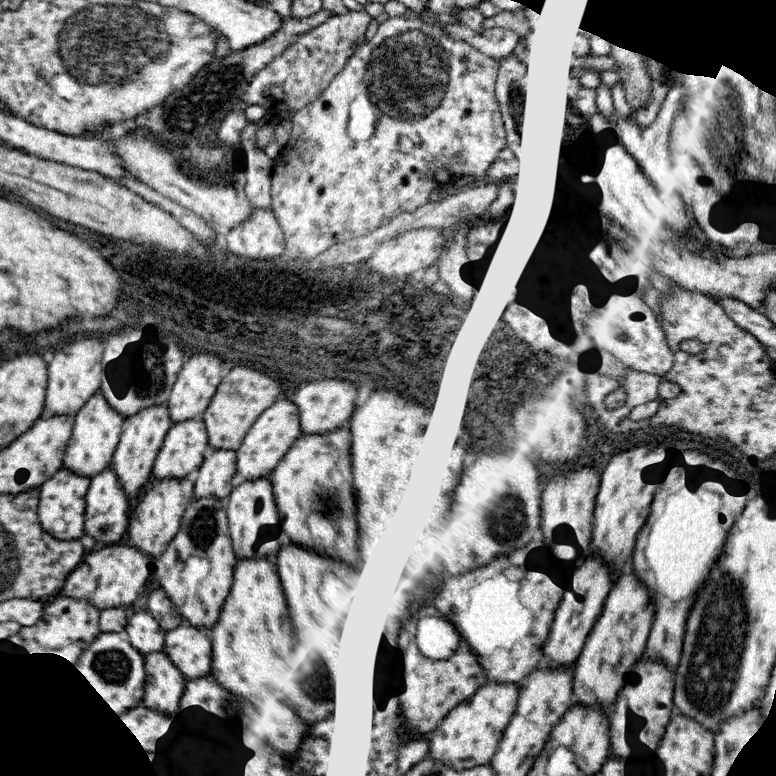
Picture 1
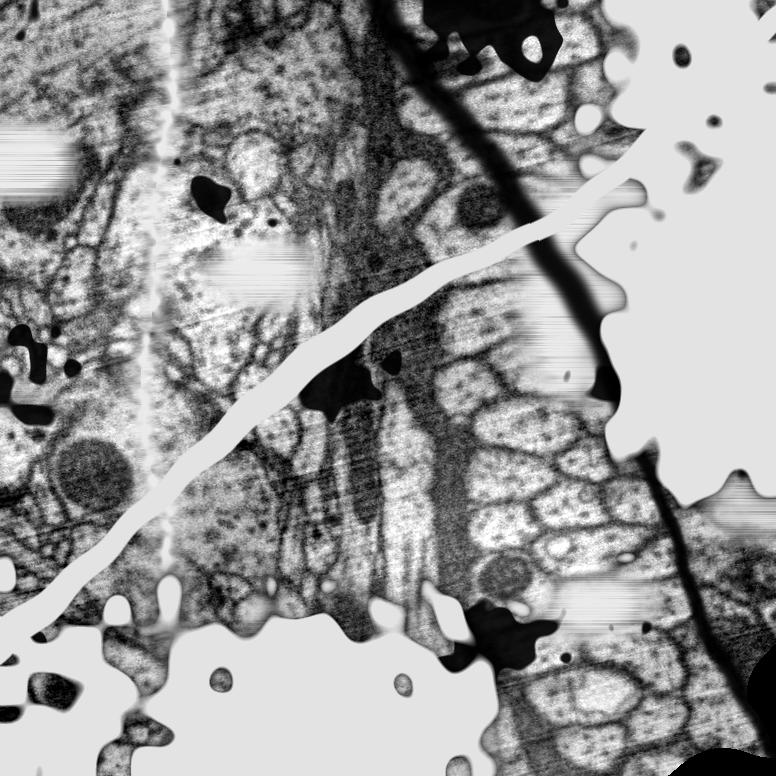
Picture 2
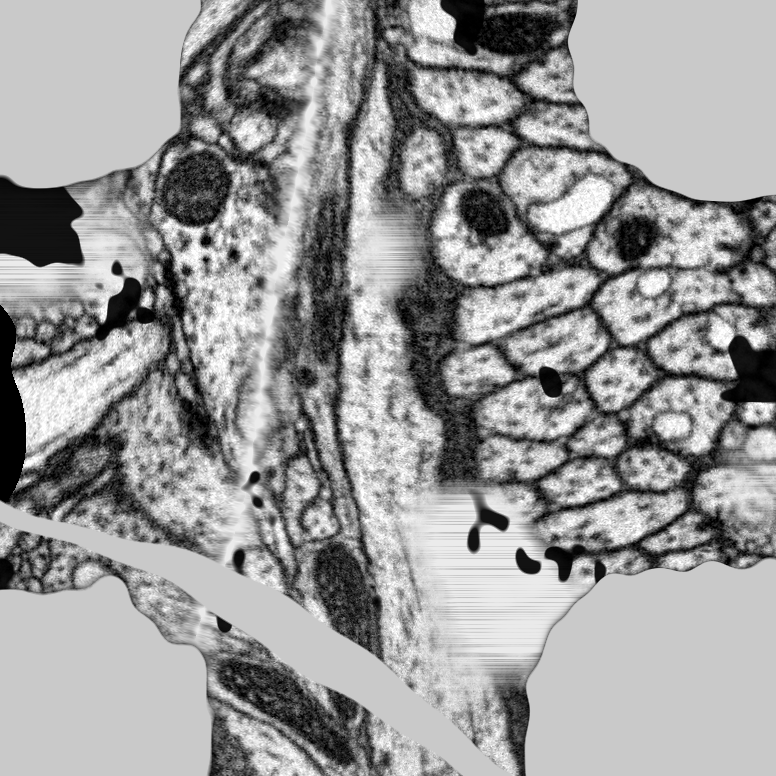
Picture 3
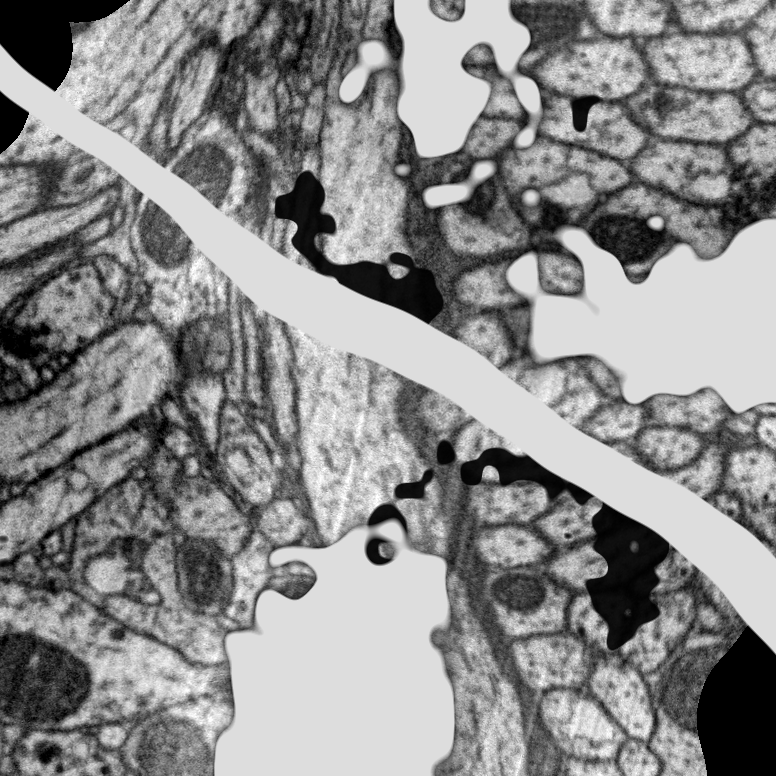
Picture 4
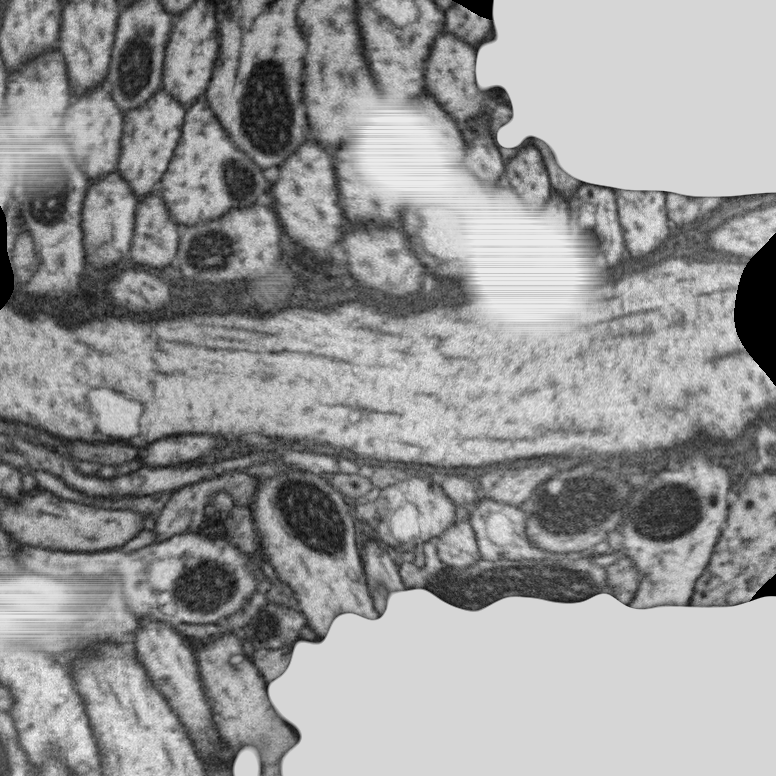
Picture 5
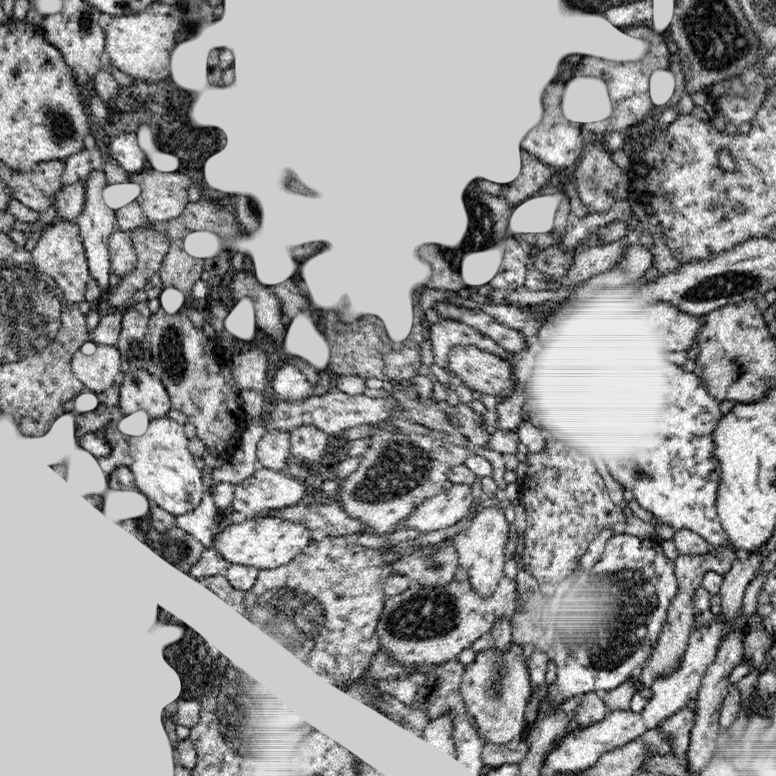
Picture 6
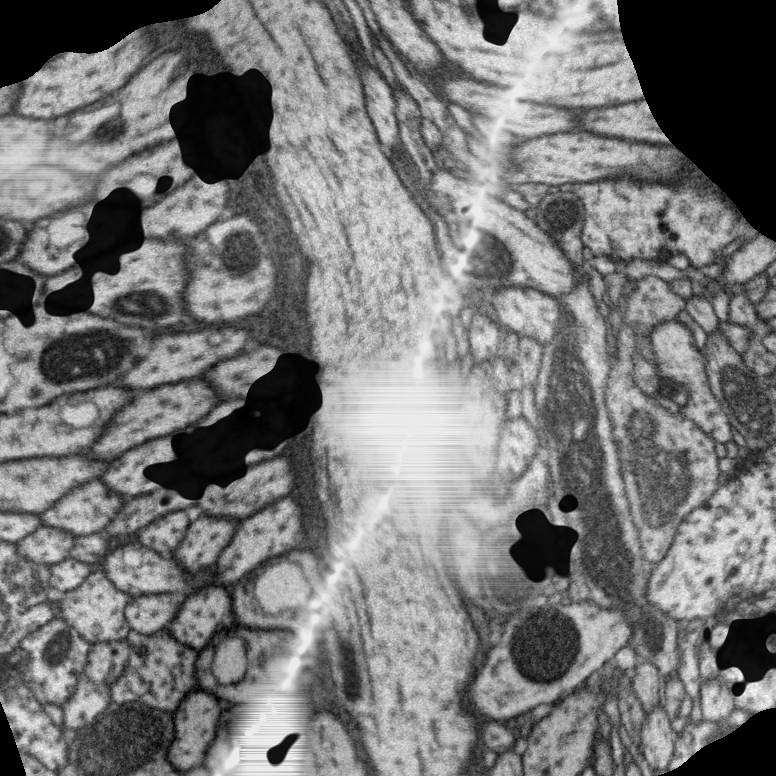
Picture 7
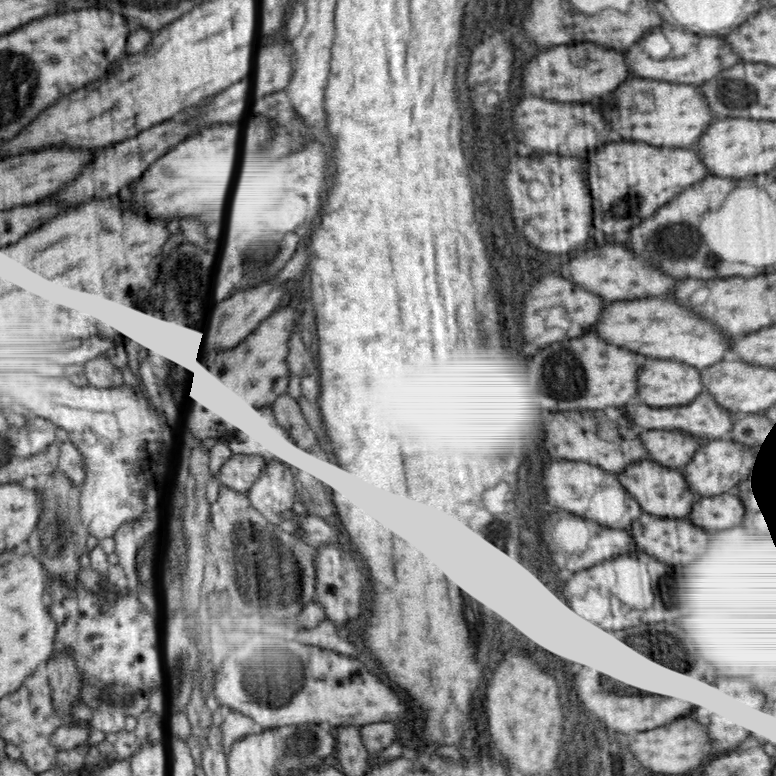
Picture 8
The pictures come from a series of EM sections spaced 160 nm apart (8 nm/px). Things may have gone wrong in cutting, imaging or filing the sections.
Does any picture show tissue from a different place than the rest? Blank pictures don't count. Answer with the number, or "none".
6

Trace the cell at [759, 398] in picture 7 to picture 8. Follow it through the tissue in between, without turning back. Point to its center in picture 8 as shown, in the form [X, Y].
[58, 541]

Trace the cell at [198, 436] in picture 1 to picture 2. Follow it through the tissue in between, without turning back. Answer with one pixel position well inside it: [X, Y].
[572, 504]

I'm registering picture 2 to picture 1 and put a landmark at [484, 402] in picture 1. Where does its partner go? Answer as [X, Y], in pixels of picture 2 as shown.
[356, 282]

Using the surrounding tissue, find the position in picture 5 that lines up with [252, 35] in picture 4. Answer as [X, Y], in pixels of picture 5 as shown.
[70, 547]

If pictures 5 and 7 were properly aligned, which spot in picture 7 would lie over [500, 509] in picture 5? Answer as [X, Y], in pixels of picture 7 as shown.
[493, 518]

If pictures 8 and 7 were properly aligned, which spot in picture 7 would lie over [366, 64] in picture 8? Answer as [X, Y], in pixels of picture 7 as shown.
[298, 54]

